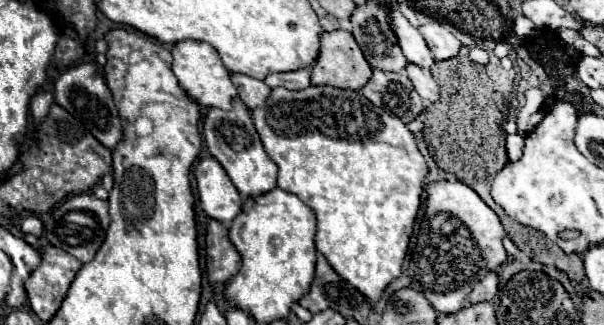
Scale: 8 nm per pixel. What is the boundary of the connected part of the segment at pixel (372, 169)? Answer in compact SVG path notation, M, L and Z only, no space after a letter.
M309 86L307 90L285 90L285 88L275 88L271 92L271 96L267 98L265 106L253 110L253 122L255 128L261 136L261 142L265 146L265 152L269 154L269 158L279 166L279 176L277 176L277 186L297 194L307 206L311 206L317 214L317 234L315 234L315 246L321 254L325 254L327 262L333 266L333 270L337 270L337 274L341 274L341 278L345 278L351 286L355 286L357 290L361 290L371 302L377 302L383 294L383 290L401 276L401 264L403 258L407 254L407 246L409 246L409 238L413 234L413 224L417 218L417 212L421 208L421 192L423 192L423 180L429 174L427 162L423 158L423 154L417 148L415 136L413 132L393 114L383 112L381 108L373 106L365 96L359 98L357 92L353 90L339 90L339 88L331 88L331 86Z

